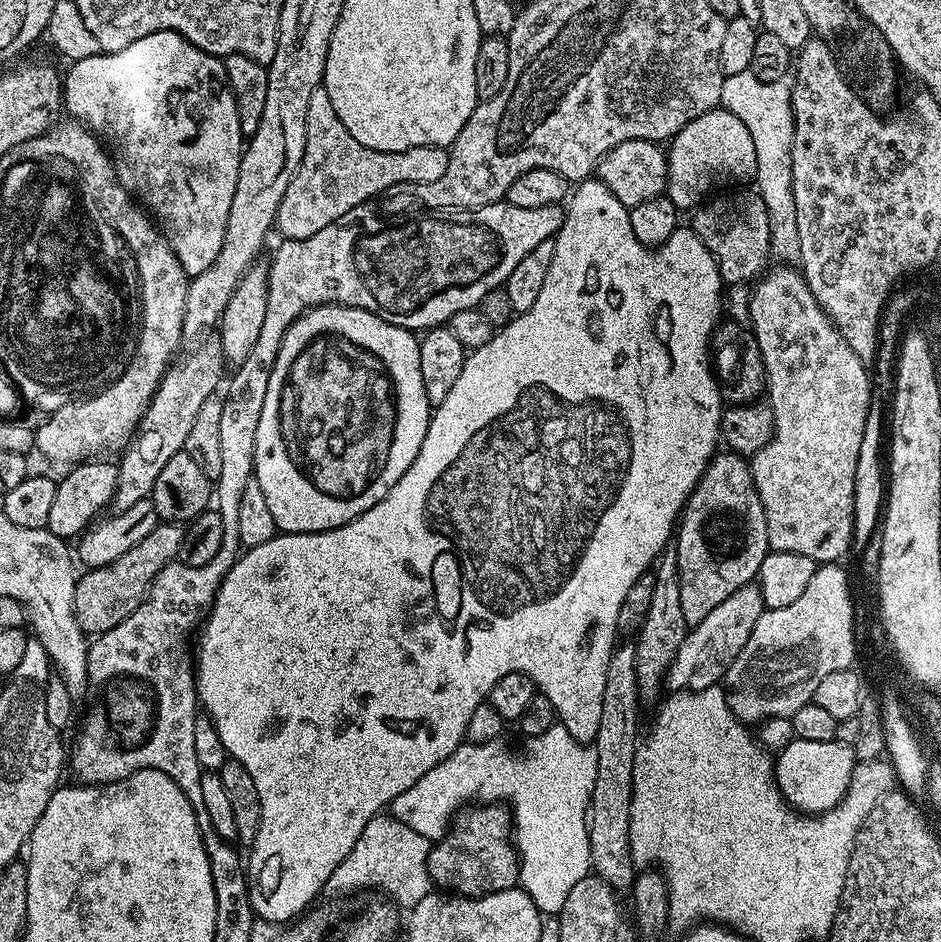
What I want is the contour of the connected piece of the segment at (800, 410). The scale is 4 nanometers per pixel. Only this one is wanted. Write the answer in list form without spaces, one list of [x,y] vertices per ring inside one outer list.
[[[792,266],[776,267],[780,268],[757,282],[748,300],[750,327],[764,363],[766,402],[774,414],[772,437],[751,457],[752,477],[766,514],[769,549],[806,554],[817,562],[836,562],[852,547],[854,472],[872,394],[870,372],[832,327],[803,275]]]

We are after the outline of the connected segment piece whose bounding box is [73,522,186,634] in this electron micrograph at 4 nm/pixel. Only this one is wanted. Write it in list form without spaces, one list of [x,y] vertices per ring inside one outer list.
[[[160,522],[138,546],[122,554],[122,558],[101,568],[87,569],[77,579],[74,590],[73,610],[80,629],[86,634],[99,634],[130,618],[147,598],[156,575],[181,555],[185,544],[186,532],[181,525]]]

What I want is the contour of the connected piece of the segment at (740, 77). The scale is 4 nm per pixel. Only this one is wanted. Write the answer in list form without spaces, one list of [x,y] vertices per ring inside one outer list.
[[[752,71],[739,72],[725,76],[720,103],[730,114],[742,118],[750,138],[754,138],[754,154],[756,155],[755,187],[760,193],[762,202],[768,211],[770,222],[770,238],[768,246],[771,255],[777,256],[780,262],[796,262],[800,259],[798,246],[798,220],[794,214],[794,194],[792,193],[792,167],[790,166],[790,150],[792,149],[792,89],[787,79],[774,82],[762,82]]]

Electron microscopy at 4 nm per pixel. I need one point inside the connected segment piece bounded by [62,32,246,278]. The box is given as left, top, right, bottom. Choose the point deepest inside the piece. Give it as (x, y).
(163, 109)

